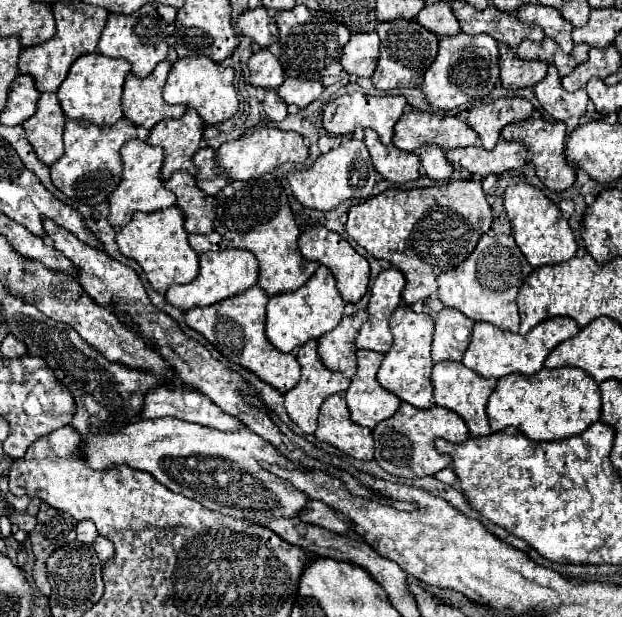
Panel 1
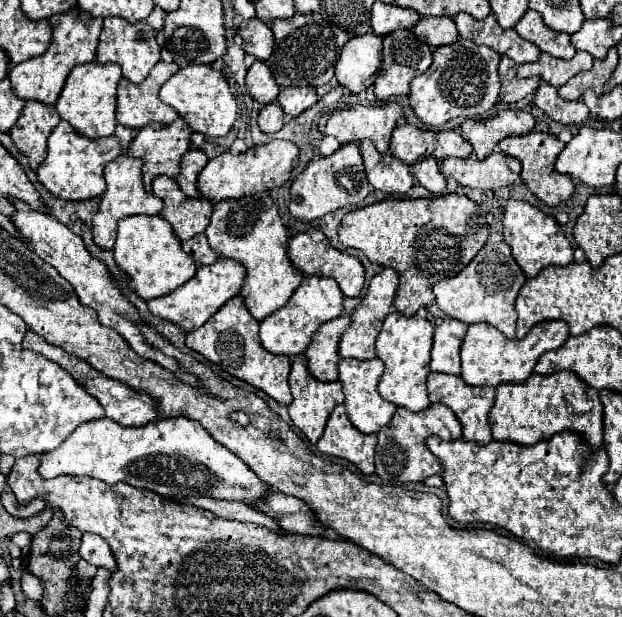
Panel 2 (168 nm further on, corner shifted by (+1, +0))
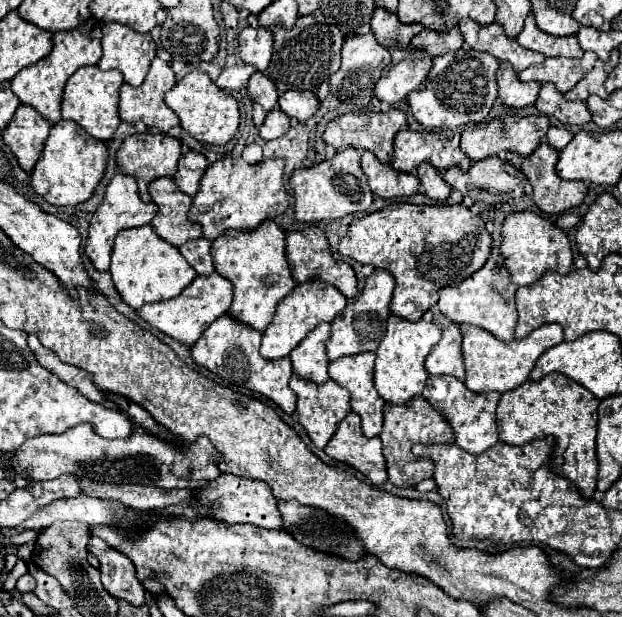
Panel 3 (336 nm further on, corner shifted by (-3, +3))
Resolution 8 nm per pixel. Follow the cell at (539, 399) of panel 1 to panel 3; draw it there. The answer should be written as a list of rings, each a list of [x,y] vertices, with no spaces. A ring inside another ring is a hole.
[[[550,373],[540,381],[526,381],[520,387],[502,393],[500,403],[498,403],[498,433],[500,441],[512,443],[512,445],[524,445],[536,439],[546,439],[554,437],[556,439],[556,451],[554,460],[550,461],[552,470],[559,475],[564,475],[566,479],[574,481],[578,489],[586,495],[592,497],[596,489],[596,473],[598,473],[598,457],[596,457],[596,429],[598,429],[598,403],[588,389],[580,387],[580,383],[574,383],[574,379],[568,379],[562,373]]]

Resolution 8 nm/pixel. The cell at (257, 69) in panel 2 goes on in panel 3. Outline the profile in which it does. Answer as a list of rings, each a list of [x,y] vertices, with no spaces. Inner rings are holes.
[[[256,71],[248,81],[250,97],[264,107],[264,111],[272,111],[278,105],[278,91],[272,79],[268,79],[264,73]]]

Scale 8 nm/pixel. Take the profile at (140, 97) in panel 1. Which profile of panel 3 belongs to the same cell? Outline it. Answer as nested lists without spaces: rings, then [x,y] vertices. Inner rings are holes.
[[[156,57],[150,65],[150,71],[144,79],[144,83],[140,87],[130,87],[128,83],[124,83],[120,87],[120,119],[126,121],[126,123],[136,123],[136,121],[142,121],[144,125],[148,127],[156,127],[158,131],[164,131],[168,133],[174,125],[178,125],[178,119],[176,119],[176,113],[172,113],[172,109],[164,103],[164,93],[168,89],[172,89],[176,83],[176,75],[170,67],[170,63],[162,61],[160,57]]]

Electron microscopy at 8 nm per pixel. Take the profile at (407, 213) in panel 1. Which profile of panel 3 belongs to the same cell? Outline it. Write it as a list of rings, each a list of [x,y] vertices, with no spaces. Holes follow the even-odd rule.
[[[392,203],[380,211],[358,217],[350,223],[348,235],[342,237],[338,251],[344,257],[356,259],[378,269],[386,269],[396,279],[394,297],[390,311],[402,319],[418,321],[424,311],[428,311],[438,301],[438,289],[446,285],[456,285],[474,271],[478,271],[490,255],[492,239],[484,227],[484,219],[474,215],[466,205],[414,205],[414,203]]]

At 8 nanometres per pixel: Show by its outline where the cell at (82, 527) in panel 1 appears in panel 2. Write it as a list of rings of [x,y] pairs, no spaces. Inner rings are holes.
[[[84,534],[82,546],[80,546],[80,556],[98,568],[116,572],[116,560],[112,556],[110,546],[102,538],[96,538],[94,534]]]

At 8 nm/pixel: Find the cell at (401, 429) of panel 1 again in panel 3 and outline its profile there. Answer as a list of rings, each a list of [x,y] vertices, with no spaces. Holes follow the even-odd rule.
[[[418,395],[408,405],[386,403],[384,429],[380,433],[380,439],[384,443],[384,457],[388,465],[390,483],[400,487],[406,487],[406,485],[412,487],[432,477],[432,471],[434,471],[432,459],[416,459],[416,455],[412,455],[412,447],[416,443],[452,443],[454,431],[452,431],[452,425],[440,415],[440,411],[436,411],[422,395]]]

